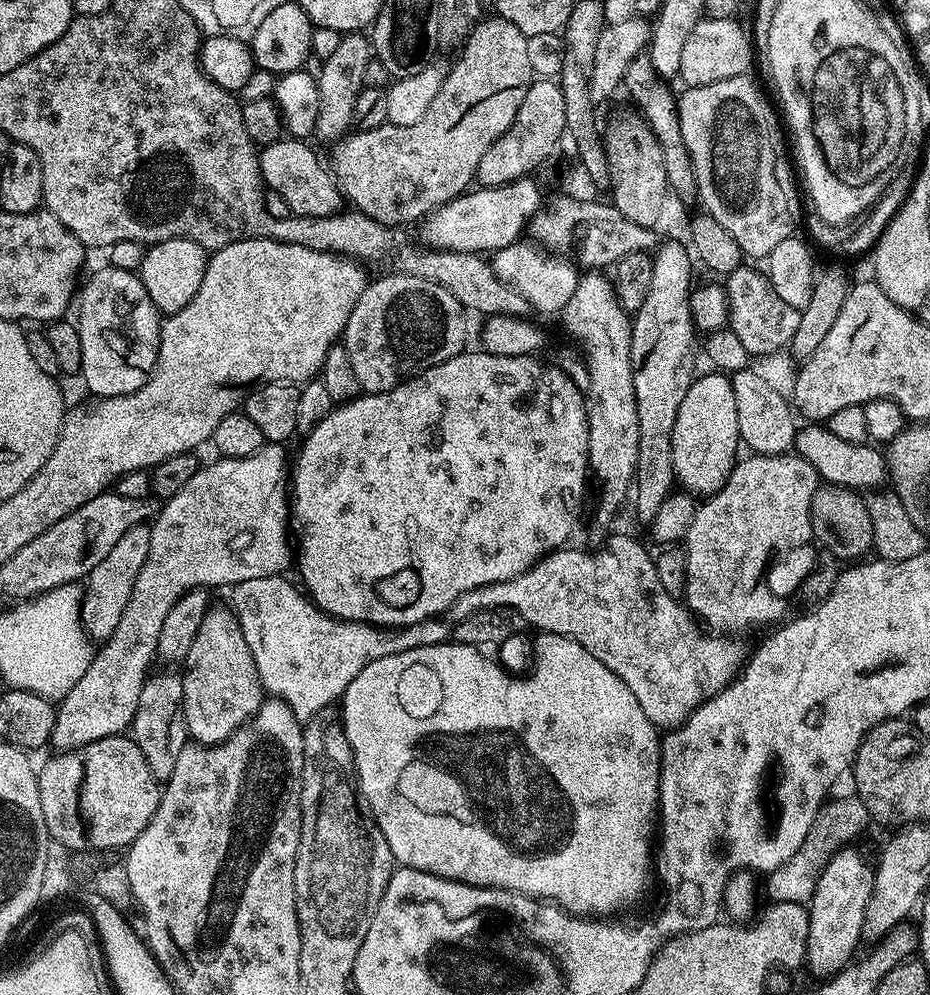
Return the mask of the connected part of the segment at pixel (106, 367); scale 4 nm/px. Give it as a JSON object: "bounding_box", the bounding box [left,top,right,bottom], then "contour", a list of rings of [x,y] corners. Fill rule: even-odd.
{"bounding_box":[78,266,162,398],"contour":[[[111,266],[103,267],[98,269],[88,281],[85,279],[78,292],[78,304],[80,300],[80,320],[78,319],[78,327],[80,337],[82,338],[82,366],[80,367],[79,375],[82,377],[84,385],[88,387],[89,393],[96,398],[130,394],[147,382],[149,376],[152,375],[152,369],[156,366],[156,355],[160,352],[160,325],[162,323],[161,313],[157,312],[154,302],[150,298],[150,294],[146,292],[146,286],[142,283],[137,273],[127,272],[121,268],[113,268]]]}

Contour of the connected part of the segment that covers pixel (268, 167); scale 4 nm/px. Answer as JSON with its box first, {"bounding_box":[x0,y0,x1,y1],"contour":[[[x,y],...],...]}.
{"bounding_box":[259,138,346,218],"contour":[[[281,138],[259,149],[260,173],[271,191],[282,194],[290,205],[293,216],[326,218],[337,215],[345,207],[346,197],[339,183],[327,167],[320,165],[312,148],[300,138]]]}

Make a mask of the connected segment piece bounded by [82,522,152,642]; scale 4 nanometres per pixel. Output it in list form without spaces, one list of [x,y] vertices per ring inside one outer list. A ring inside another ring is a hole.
[[[144,522],[126,530],[122,538],[111,547],[110,554],[87,575],[88,592],[86,588],[86,597],[82,602],[82,619],[85,629],[93,639],[103,642],[110,638],[110,634],[114,634],[114,626],[118,626],[118,618],[122,618],[126,602],[130,602],[138,570],[142,570],[142,562],[146,562],[146,554],[150,554],[151,533],[151,527]]]

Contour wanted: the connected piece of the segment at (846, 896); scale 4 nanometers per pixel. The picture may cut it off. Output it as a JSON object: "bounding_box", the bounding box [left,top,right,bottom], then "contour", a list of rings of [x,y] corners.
{"bounding_box":[804,846,874,978],"contour":[[[846,846],[836,853],[814,886],[814,894],[808,901],[808,945],[804,950],[806,968],[816,976],[831,978],[847,968],[856,952],[856,942],[862,938],[866,902],[870,902],[874,872],[852,849]]]}

